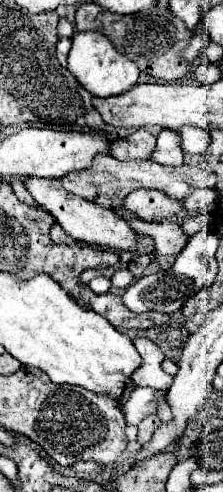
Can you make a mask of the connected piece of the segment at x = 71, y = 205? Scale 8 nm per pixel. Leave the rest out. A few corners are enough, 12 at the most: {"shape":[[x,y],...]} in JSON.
{"shape":[[57,178],[23,180],[75,240],[137,250],[113,210],[67,192]]}

